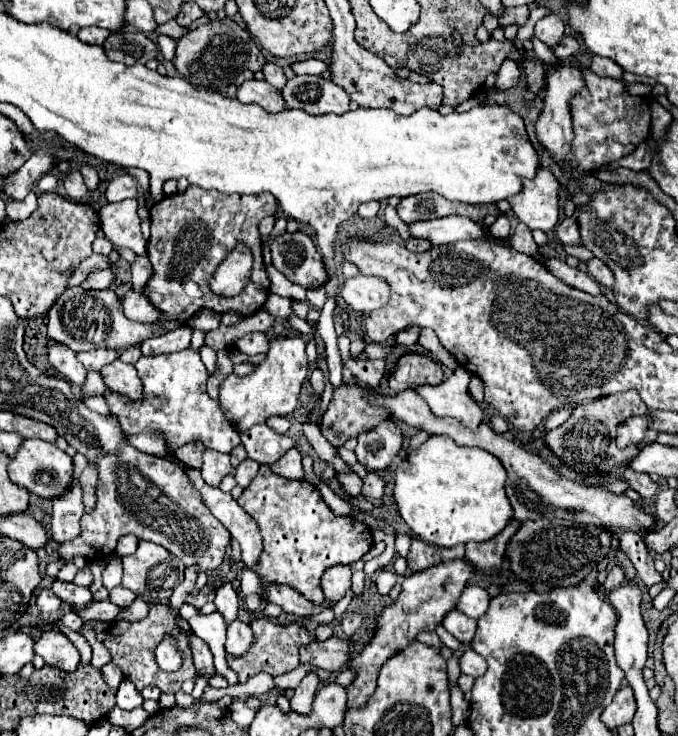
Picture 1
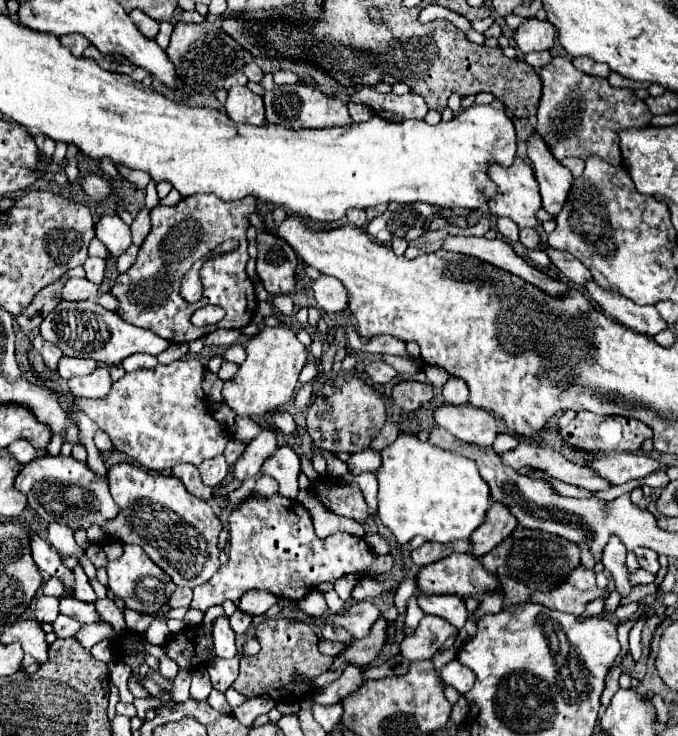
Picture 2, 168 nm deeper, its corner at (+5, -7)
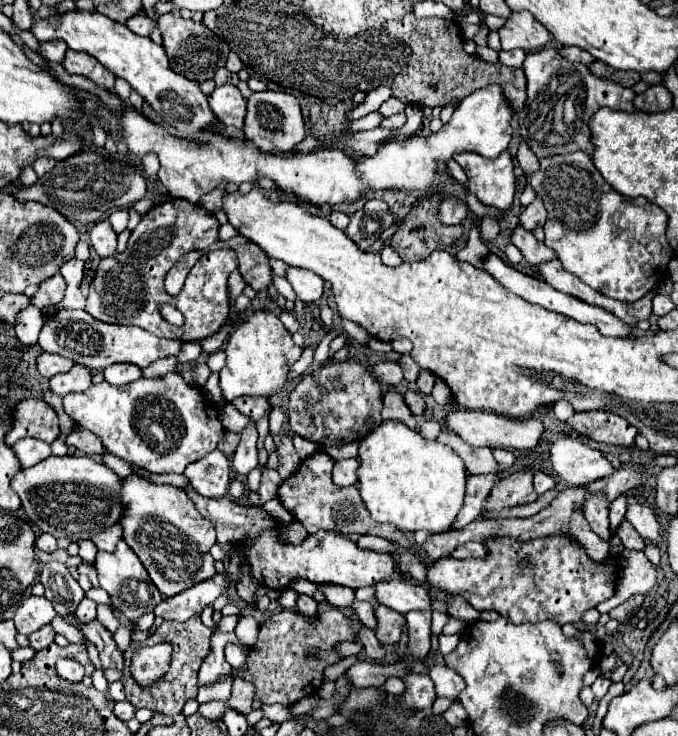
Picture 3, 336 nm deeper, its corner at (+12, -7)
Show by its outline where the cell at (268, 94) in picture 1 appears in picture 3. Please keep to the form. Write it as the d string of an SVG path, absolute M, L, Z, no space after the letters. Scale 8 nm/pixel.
M226 83L222 87L216 87L208 95L208 103L220 123L234 125L234 127L242 129L244 115L246 115L246 99L240 95L236 85Z

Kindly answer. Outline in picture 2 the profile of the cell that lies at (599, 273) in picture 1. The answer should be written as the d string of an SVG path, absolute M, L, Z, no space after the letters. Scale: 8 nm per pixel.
M545 247L547 255L551 257L553 265L573 283L585 287L587 279L591 279L591 273L587 271L587 267L583 267L583 263L579 263L579 259L575 259L571 253L567 251L557 251L553 247Z

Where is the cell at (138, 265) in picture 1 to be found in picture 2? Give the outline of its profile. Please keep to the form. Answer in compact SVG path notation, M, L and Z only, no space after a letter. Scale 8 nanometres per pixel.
M131 245L131 247L117 259L117 269L119 269L119 273L127 273L127 271L135 265L137 251L139 251L139 247L137 247L137 245Z

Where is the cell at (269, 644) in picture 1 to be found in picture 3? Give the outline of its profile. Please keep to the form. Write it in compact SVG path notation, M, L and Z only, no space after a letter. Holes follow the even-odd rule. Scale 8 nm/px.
M336 607L328 611L320 611L316 619L308 619L298 611L286 609L274 613L260 625L260 635L256 645L250 649L246 659L246 669L238 673L238 677L256 685L256 699L262 703L282 703L290 705L302 697L308 697L318 691L322 685L324 669L336 665L342 655L336 655L336 643L354 641L356 629L350 619ZM310 649L318 649L318 659L308 657Z

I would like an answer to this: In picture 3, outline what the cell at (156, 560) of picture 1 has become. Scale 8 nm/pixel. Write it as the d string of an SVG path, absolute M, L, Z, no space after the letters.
M118 541L116 549L112 553L98 551L94 565L96 565L96 571L98 571L100 587L110 595L112 605L118 611L122 611L126 615L126 619L134 621L140 615L150 613L162 601L162 595L160 595L160 591L156 591L154 583L148 579L144 565L140 563L140 559L136 559L136 553L124 541Z

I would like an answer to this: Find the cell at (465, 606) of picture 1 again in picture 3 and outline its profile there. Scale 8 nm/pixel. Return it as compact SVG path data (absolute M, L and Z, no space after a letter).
M404 579L380 581L374 585L374 599L398 613L408 613L412 609L430 609L430 595L422 585L412 585Z

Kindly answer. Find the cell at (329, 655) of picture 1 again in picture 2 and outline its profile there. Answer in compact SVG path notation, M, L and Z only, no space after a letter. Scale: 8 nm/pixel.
M381 617L373 623L371 631L367 637L363 639L357 639L353 641L349 647L345 647L343 653L339 653L335 659L333 659L333 665L329 667L331 671L343 667L343 665L357 665L357 667L363 667L363 665L369 665L375 661L375 657L381 653L381 647L383 647L383 641L385 641L385 627L387 627L387 621Z

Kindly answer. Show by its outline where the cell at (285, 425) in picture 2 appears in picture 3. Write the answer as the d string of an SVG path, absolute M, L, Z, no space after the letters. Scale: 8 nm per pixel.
M238 399L236 403L232 403L242 415L248 415L250 419L258 421L262 415L266 415L270 411L270 403L268 399Z

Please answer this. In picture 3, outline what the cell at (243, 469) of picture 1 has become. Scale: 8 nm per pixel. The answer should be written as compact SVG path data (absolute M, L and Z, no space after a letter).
M250 423L246 425L246 429L242 431L242 439L240 439L240 445L234 453L234 459L232 459L232 467L238 475L248 475L256 465L258 465L258 431L256 431L256 425Z

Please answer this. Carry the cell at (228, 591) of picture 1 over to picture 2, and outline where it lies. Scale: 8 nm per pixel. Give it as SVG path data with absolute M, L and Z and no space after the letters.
M221 615L213 621L213 645L215 645L215 653L217 657L235 657L237 655L237 647L235 647L235 633L231 631L229 625L229 617Z

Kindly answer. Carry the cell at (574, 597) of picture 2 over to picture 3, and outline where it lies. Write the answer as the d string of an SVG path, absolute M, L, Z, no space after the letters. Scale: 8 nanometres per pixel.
M566 533L534 541L492 537L484 545L494 547L494 553L488 553L484 559L438 559L428 567L428 583L450 595L462 595L476 611L496 611L512 623L538 623L546 619L560 625L580 623L584 611L614 595L622 569L620 555L616 559L608 555L598 563Z

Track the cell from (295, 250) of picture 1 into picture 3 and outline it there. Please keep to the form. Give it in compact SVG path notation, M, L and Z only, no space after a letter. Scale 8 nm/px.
M242 235L228 239L228 247L234 249L238 255L238 269L244 281L252 289L266 291L272 283L272 269L268 265L268 255L264 255L260 247L256 247L252 241L244 239Z

